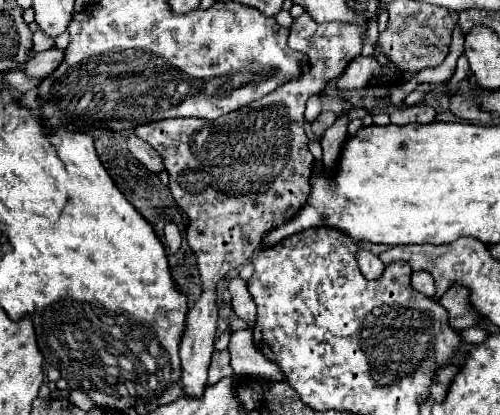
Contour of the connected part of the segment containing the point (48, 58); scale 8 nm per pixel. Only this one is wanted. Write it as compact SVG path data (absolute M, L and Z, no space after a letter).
M51 48L51 50L45 50L45 52L35 54L33 58L27 60L23 72L29 78L45 78L45 76L49 76L49 72L53 72L57 68L57 64L61 62L61 52L63 50Z

